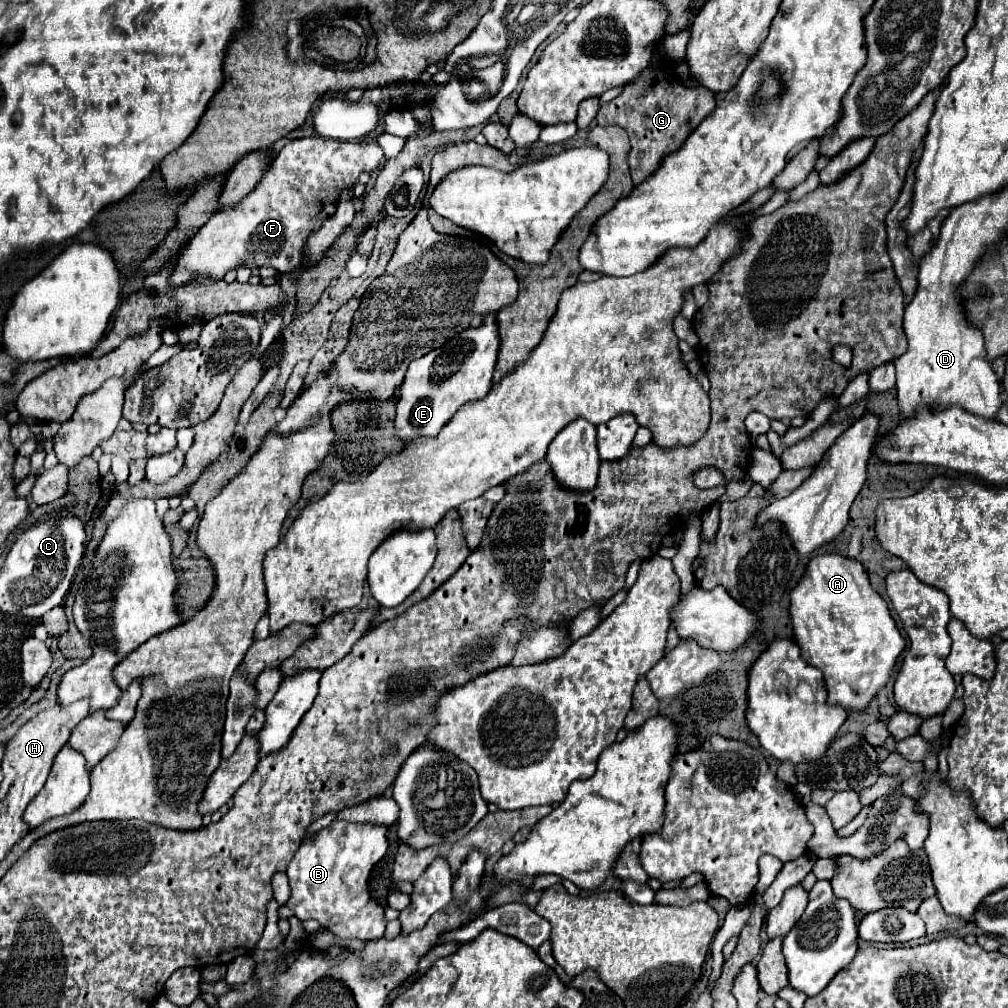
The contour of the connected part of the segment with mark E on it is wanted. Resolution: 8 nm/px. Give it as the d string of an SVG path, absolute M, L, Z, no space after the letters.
M485 316L481 328L467 328L445 346L431 350L429 354L413 360L407 368L405 380L397 396L395 436L403 444L411 444L417 438L433 438L451 420L451 416L467 402L485 398L491 390L493 366L497 362L499 334L495 316Z

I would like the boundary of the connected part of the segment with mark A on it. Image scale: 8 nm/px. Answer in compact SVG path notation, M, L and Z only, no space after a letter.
M825 552L807 562L807 570L789 594L789 616L801 657L825 676L829 702L863 710L891 678L905 640L897 630L887 602L871 588L861 562Z

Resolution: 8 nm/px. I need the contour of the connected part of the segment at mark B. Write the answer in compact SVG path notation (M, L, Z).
M333 820L323 830L311 834L295 852L287 876L291 898L287 906L303 920L317 920L331 934L349 940L375 940L385 934L385 908L371 896L369 876L387 852L387 826L369 822Z

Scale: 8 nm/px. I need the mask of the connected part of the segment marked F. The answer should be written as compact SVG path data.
M311 136L287 142L271 162L259 186L241 202L217 210L183 248L171 282L181 286L201 276L223 278L229 270L239 266L269 266L279 274L303 268L307 238L333 214L341 192L355 186L359 174L363 170L375 170L381 160L383 148L373 140L339 142Z

